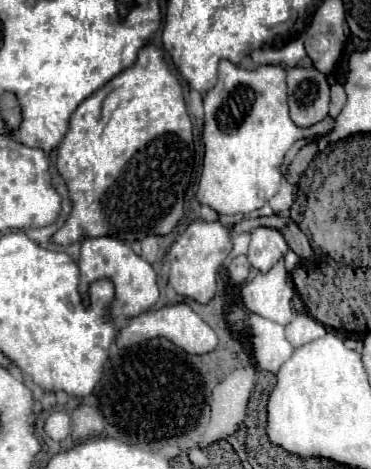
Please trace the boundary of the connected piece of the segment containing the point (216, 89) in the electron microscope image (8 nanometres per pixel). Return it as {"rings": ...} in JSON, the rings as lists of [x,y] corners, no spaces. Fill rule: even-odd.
{"rings":[[[229,60],[219,62],[217,84],[203,98],[205,158],[203,158],[203,174],[197,190],[197,200],[205,206],[211,206],[217,214],[233,216],[233,214],[247,214],[261,208],[279,190],[279,182],[283,178],[281,164],[293,142],[299,138],[325,136],[333,128],[333,118],[325,118],[309,128],[299,128],[291,122],[285,78],[287,78],[287,68],[281,64],[263,64],[255,70],[245,70]]]}

